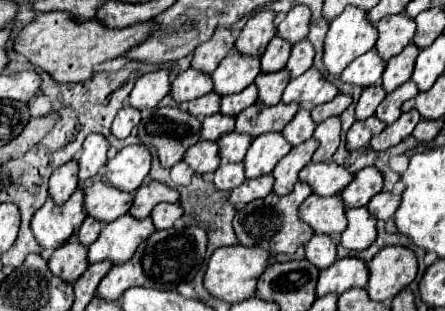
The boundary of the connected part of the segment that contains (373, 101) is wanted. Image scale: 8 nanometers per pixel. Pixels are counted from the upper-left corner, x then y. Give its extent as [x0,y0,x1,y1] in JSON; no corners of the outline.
[356,85,384,121]

